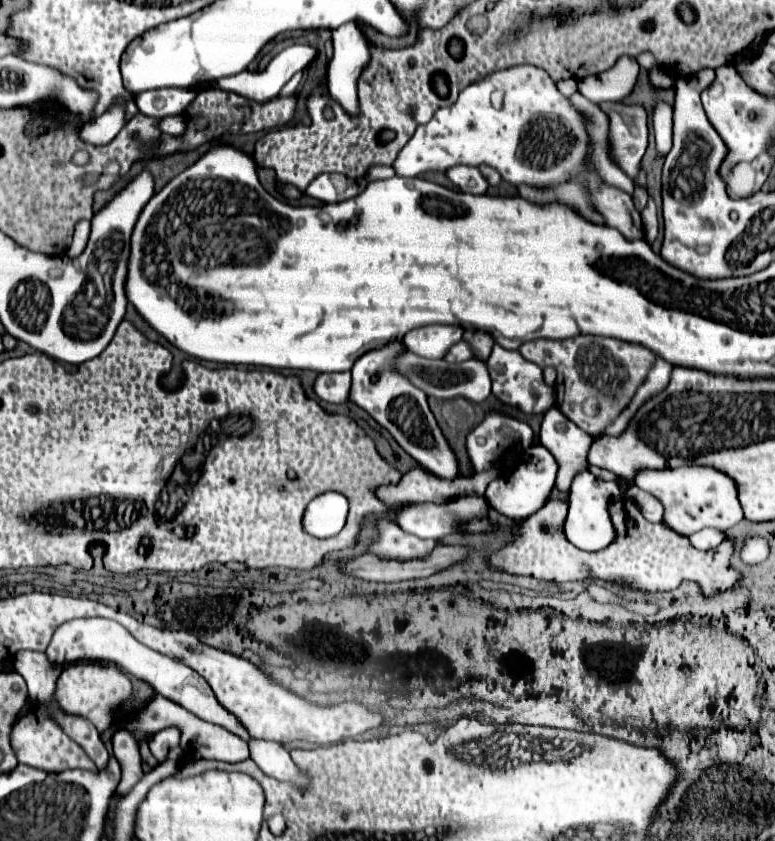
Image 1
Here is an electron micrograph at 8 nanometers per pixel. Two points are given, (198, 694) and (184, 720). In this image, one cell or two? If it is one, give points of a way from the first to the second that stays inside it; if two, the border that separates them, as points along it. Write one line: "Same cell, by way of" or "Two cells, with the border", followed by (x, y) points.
Two cells, with the border (156, 693), (162, 694), (165, 698), (180, 704), (189, 712), (195, 714), (195, 716), (205, 720), (205, 722), (222, 726), (225, 729)

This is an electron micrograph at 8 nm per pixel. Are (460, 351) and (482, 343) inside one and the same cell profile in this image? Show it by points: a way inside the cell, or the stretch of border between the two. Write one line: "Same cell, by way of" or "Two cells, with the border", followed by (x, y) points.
Two cells, with the border (462, 339), (471, 347), (473, 357)

